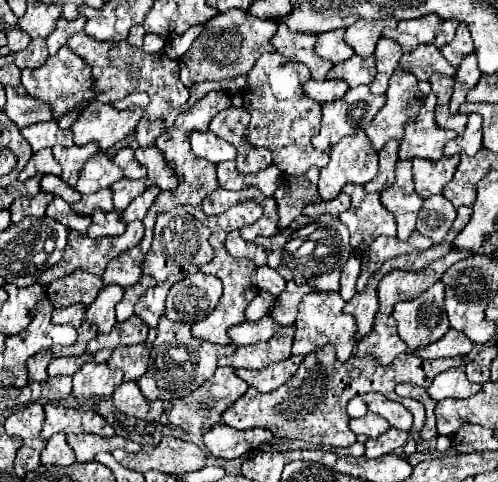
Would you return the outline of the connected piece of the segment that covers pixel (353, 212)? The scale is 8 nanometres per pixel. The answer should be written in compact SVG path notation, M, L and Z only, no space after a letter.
M353 183L345 185L343 191L349 193L351 207L339 219L347 225L355 251L365 251L381 235L395 235L395 219L381 205L379 193L367 193L361 185Z

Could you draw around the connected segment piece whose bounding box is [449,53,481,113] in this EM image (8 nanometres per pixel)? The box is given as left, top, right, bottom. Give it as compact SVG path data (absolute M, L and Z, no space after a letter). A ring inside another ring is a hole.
M471 53L471 55L467 55L467 57L461 61L461 67L457 69L455 89L453 89L453 97L451 97L451 103L449 103L451 113L457 113L457 111L459 111L459 105L465 101L467 91L469 91L471 87L475 87L479 79L481 79L481 71L479 71L479 67L477 67L477 57Z

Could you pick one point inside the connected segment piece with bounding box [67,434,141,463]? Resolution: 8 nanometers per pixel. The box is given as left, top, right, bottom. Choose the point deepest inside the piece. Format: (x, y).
(86, 446)

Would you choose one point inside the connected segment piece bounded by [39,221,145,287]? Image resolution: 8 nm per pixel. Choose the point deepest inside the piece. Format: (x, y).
(92, 255)

